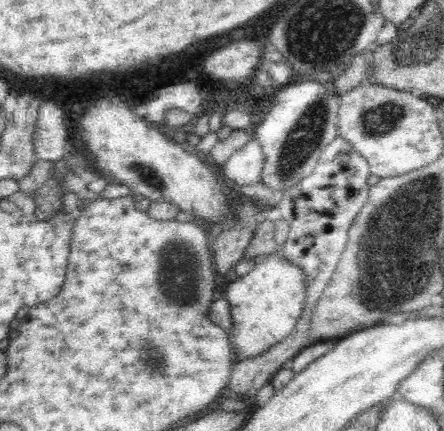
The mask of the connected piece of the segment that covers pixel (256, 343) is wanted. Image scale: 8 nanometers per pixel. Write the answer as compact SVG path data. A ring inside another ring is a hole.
M275 251L260 258L247 274L225 282L226 300L230 305L228 340L241 360L263 354L295 329L307 295L303 279L304 271Z

